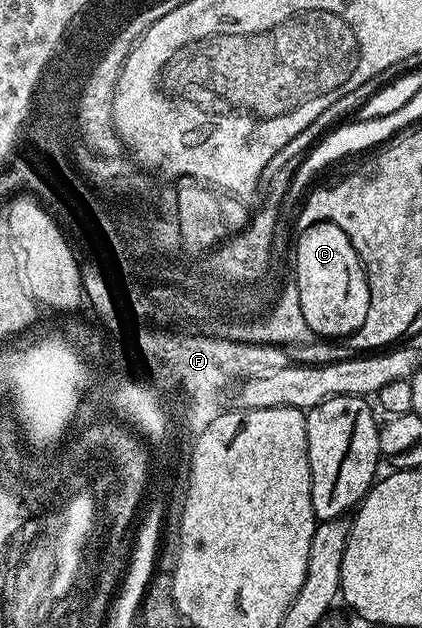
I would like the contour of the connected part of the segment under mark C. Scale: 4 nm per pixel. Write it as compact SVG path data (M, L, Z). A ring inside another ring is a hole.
M320 225L310 231L294 231L294 284L298 291L304 321L310 321L308 331L321 340L342 339L358 325L364 333L364 323L372 309L372 279L360 269L360 259L352 241L332 225Z

